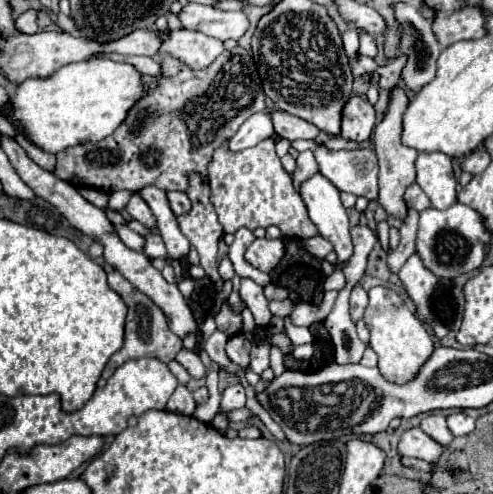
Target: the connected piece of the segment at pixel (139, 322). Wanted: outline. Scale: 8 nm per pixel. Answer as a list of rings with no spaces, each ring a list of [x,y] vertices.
[[[112,270],[108,274],[108,284],[114,292],[120,294],[120,298],[126,302],[128,306],[128,318],[126,318],[126,336],[124,336],[124,346],[110,356],[104,372],[102,372],[102,378],[110,378],[114,374],[114,370],[118,366],[122,366],[124,362],[132,360],[132,358],[142,358],[142,356],[148,356],[148,358],[158,358],[162,362],[170,362],[174,360],[174,356],[178,354],[178,350],[182,348],[182,340],[176,338],[176,334],[172,334],[172,330],[168,328],[166,324],[166,316],[164,312],[148,298],[144,296],[140,290],[136,290],[136,286],[132,282],[128,282],[118,270]]]

